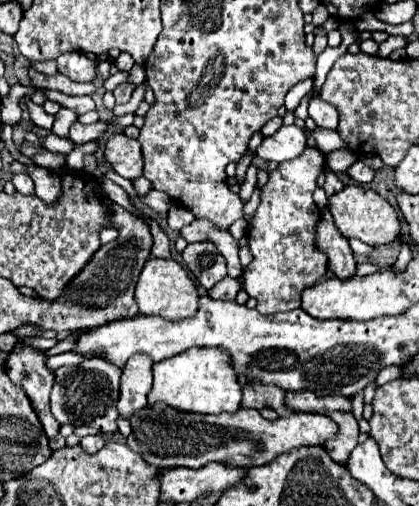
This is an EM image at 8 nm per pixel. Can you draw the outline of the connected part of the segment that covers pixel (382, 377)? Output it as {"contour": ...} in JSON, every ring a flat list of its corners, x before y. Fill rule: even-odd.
{"contour":[[392,365,380,370,375,379,376,386,382,386,401,376,402,366]]}

